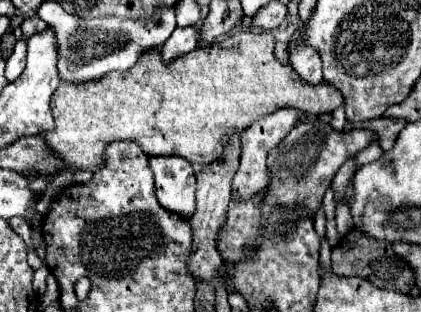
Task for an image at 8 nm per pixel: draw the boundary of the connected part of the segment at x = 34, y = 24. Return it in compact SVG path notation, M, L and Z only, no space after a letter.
M30 16L30 18L26 18L24 22L22 22L22 34L24 34L24 38L30 38L32 34L36 34L36 32L40 32L40 30L44 30L46 28L46 22L44 20L40 20L38 16Z

